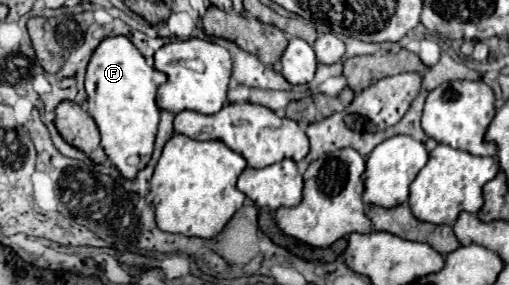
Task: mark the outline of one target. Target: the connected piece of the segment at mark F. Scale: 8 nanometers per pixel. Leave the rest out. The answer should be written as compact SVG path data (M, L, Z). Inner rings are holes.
M106 37L88 63L86 71L86 111L98 125L102 135L102 147L112 165L126 177L134 179L136 173L148 163L156 129L160 121L160 109L156 105L156 89L166 81L166 75L150 67L136 45L124 37Z

